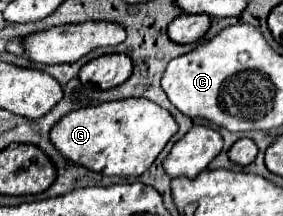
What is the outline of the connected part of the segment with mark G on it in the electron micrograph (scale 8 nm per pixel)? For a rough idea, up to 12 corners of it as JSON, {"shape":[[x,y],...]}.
{"shape":[[136,97],[72,111],[50,139],[96,173],[142,175],[176,131]]}

